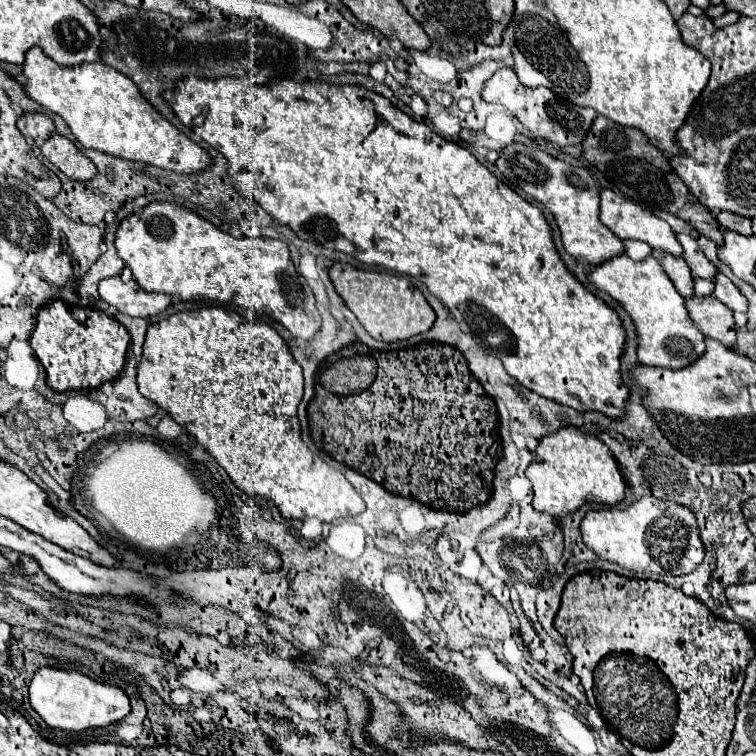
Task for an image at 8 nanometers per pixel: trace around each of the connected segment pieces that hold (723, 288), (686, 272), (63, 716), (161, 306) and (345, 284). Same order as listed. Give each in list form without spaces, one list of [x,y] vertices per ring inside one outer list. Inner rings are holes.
[[[718,273],[716,277],[714,277],[714,293],[712,293],[718,301],[722,301],[726,307],[730,307],[732,311],[746,311],[746,297],[734,287],[734,283],[726,277],[726,275],[722,275],[722,273]]]
[[[652,251],[652,257],[664,267],[664,273],[668,275],[668,279],[674,283],[676,291],[680,291],[680,295],[684,299],[694,295],[692,275],[690,275],[690,269],[688,269],[688,265],[686,265],[686,261],[682,257],[670,255],[666,251]]]
[[[38,669],[30,683],[30,705],[48,727],[80,733],[96,727],[108,727],[130,713],[130,703],[120,687],[92,681],[90,677],[64,669]]]
[[[108,277],[98,283],[100,297],[130,317],[154,317],[170,305],[170,295],[146,293],[136,281],[122,283],[120,277]]]
[[[338,261],[328,269],[328,273],[338,295],[344,299],[346,307],[356,315],[360,325],[378,341],[392,343],[392,341],[412,339],[430,329],[436,321],[436,313],[424,299],[422,291],[416,289],[410,283],[410,279],[402,275],[362,271]]]

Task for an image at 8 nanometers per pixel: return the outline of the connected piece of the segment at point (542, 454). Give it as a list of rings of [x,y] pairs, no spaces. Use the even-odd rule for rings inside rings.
[[[566,427],[542,437],[540,445],[534,451],[534,461],[526,469],[526,477],[532,481],[534,509],[556,519],[562,513],[572,513],[580,509],[586,501],[616,505],[624,499],[626,489],[626,481],[618,469],[616,459],[610,455],[610,449],[602,441],[574,427]]]

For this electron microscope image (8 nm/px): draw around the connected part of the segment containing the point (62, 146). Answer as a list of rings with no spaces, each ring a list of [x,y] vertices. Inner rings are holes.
[[[52,135],[52,139],[46,139],[42,145],[42,155],[48,163],[52,163],[74,181],[90,181],[96,175],[94,163],[82,155],[70,139],[62,135]]]

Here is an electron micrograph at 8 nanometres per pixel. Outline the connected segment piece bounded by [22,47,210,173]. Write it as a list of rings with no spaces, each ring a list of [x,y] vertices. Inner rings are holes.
[[[32,47],[22,63],[22,77],[26,79],[26,83],[22,83],[26,95],[40,107],[60,115],[86,149],[178,173],[194,173],[210,165],[210,155],[168,123],[142,99],[136,85],[110,65],[96,61],[64,67],[46,57],[40,47]]]

